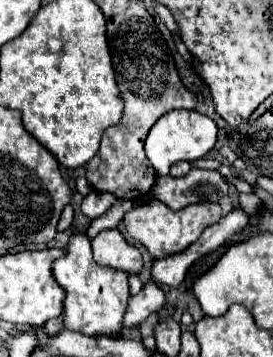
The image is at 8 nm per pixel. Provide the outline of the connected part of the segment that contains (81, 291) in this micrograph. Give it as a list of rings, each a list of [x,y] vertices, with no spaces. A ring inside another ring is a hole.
[[[75,233],[69,241],[67,255],[57,259],[53,265],[53,275],[57,283],[65,289],[63,299],[63,325],[69,331],[79,331],[83,335],[105,335],[119,337],[123,329],[123,315],[129,301],[129,285],[127,275],[103,269],[103,265],[95,265],[91,257],[91,241],[83,233]]]

